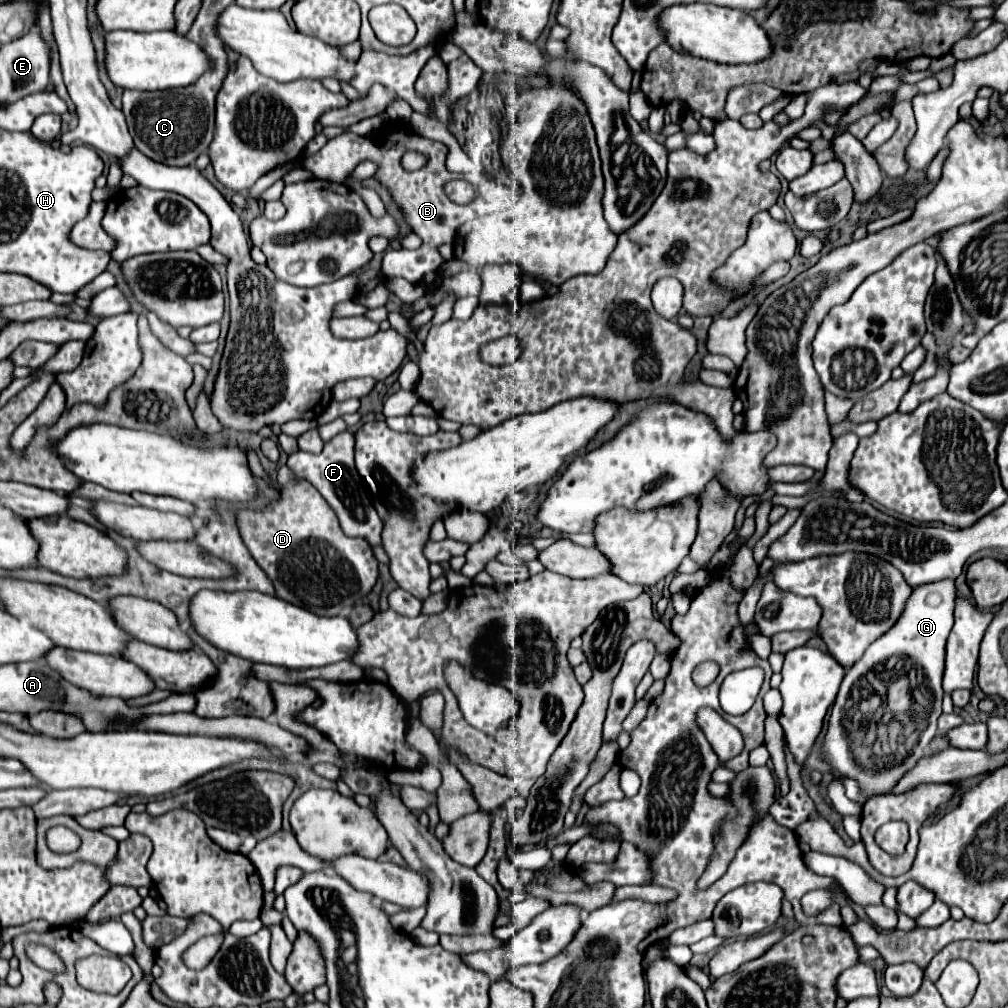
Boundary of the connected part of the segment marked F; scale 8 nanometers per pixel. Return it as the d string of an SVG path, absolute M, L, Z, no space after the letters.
M342 431L336 437L332 437L328 443L324 443L322 453L306 453L306 451L296 451L288 457L288 469L302 481L312 483L320 495L326 499L326 503L334 509L340 527L346 535L350 537L362 537L370 545L382 547L382 521L366 493L366 485L362 477L358 475L354 467L354 435L350 431Z

